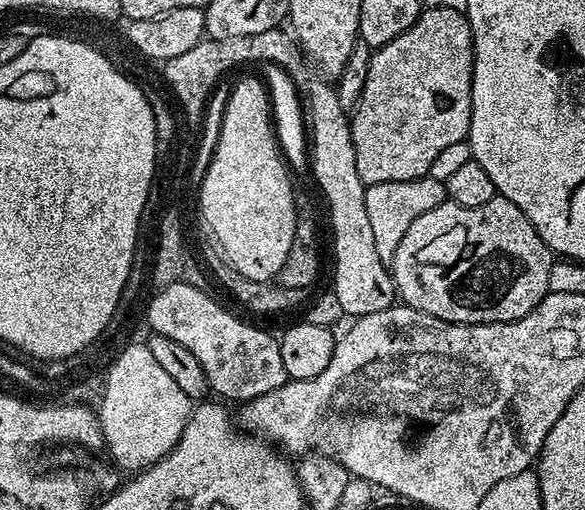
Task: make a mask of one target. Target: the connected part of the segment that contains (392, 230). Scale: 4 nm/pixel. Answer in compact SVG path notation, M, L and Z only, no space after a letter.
M431 176L412 178L408 182L376 182L366 185L364 206L368 210L368 222L372 225L372 235L380 258L393 262L396 246L400 246L400 238L408 234L408 226L412 226L420 214L428 214L428 210L447 203L447 200L445 183Z

